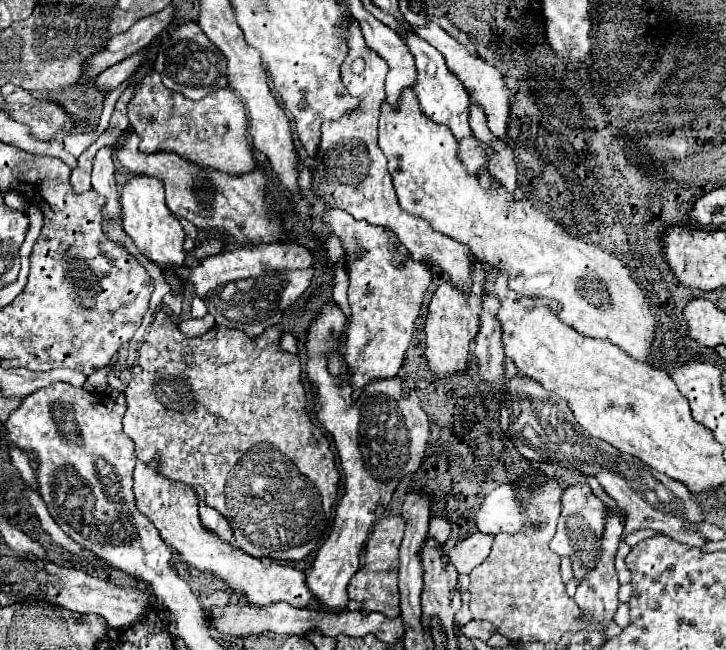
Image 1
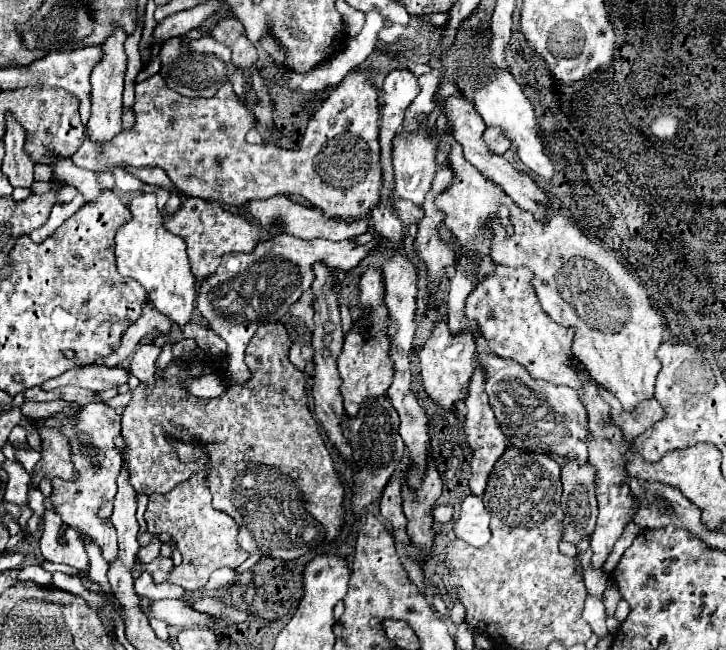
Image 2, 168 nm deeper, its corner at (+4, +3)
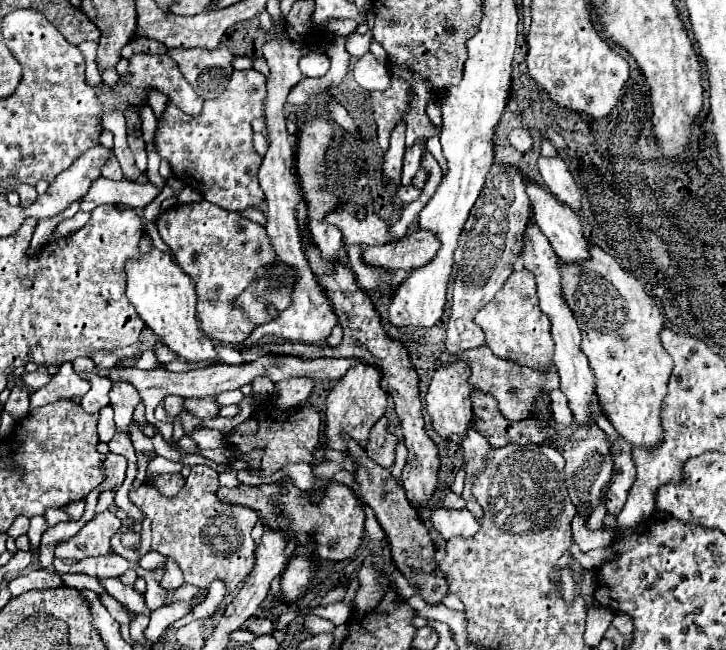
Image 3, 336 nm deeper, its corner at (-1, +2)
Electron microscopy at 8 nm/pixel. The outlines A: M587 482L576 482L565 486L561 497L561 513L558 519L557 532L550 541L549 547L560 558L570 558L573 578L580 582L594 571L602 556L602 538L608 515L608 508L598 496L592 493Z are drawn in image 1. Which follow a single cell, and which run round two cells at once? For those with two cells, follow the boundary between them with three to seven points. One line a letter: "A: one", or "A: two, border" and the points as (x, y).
A: one

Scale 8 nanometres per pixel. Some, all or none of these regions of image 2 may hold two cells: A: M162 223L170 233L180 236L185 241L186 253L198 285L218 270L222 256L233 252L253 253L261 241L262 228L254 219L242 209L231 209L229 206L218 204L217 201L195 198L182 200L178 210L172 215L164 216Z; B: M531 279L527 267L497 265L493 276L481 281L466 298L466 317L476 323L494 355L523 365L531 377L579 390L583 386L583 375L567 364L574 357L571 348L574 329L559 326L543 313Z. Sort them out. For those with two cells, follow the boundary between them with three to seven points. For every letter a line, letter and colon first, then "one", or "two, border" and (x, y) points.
A: one
B: one

